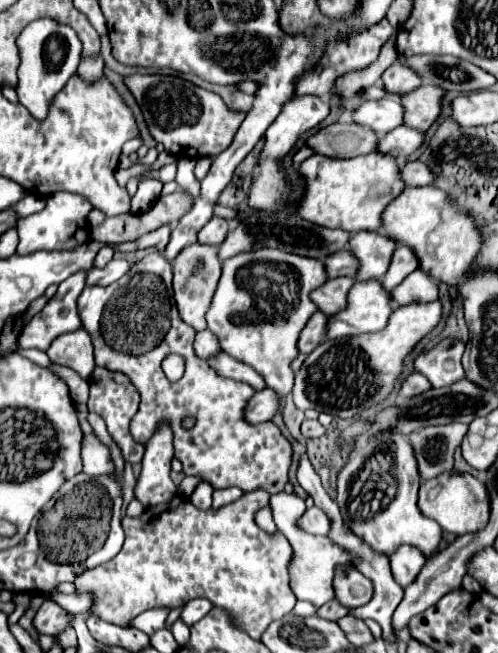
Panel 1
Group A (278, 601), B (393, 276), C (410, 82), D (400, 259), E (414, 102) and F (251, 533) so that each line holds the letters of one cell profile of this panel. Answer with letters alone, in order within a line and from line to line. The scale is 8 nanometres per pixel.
A F
B D
C
E

